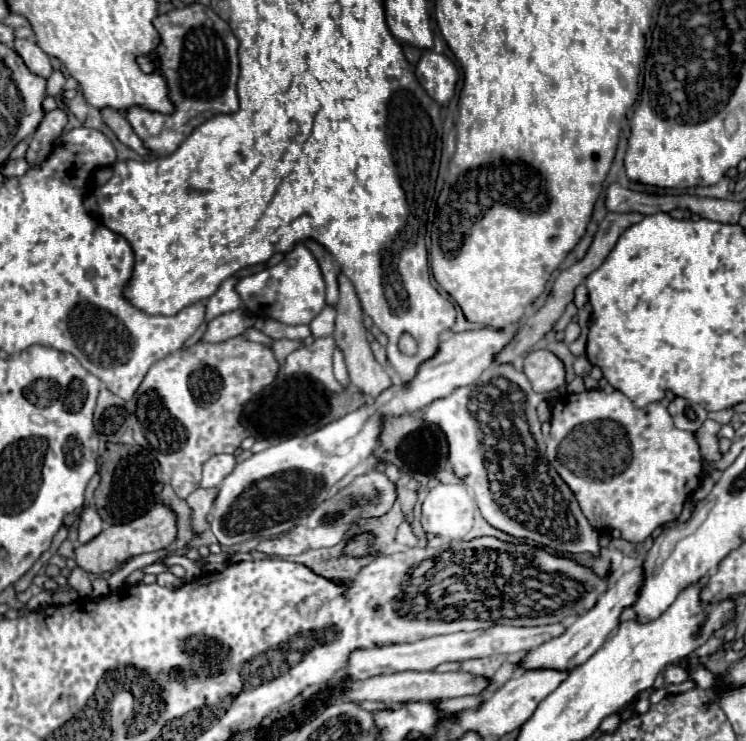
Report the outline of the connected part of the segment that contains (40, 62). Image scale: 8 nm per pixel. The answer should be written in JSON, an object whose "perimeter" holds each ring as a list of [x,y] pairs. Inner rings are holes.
{"perimeter":[[[15,39],[13,47],[21,55],[21,59],[25,61],[25,65],[31,73],[45,77],[45,79],[53,73],[51,63],[49,63],[49,55],[45,55],[33,39]]]}

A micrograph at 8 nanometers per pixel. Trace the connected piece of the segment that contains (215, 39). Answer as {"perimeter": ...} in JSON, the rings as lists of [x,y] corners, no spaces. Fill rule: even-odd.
{"perimeter":[[[201,3],[159,15],[155,19],[155,29],[161,35],[161,45],[153,55],[139,57],[139,65],[149,73],[153,69],[155,55],[161,57],[161,67],[169,83],[169,97],[175,105],[175,113],[163,115],[133,107],[127,111],[127,119],[153,155],[169,155],[209,117],[219,113],[235,113],[239,109],[239,41],[231,33],[229,25],[211,7]]]}

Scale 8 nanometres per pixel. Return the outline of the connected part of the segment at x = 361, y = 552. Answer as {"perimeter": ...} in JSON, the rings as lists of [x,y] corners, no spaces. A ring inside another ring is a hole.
{"perimeter":[[[353,525],[351,527],[351,535],[349,539],[345,539],[345,547],[343,547],[343,553],[347,557],[353,557],[353,559],[359,559],[359,557],[379,557],[383,555],[377,547],[375,547],[375,535],[369,533],[369,531],[361,531],[359,525]]]}

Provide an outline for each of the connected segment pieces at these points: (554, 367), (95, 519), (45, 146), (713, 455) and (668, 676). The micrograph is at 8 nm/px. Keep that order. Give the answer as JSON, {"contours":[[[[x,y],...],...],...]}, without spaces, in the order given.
{"contours":[[[[539,349],[539,351],[527,353],[523,371],[529,377],[533,391],[537,393],[551,393],[565,385],[563,363],[551,351]]],[[[87,507],[87,509],[81,513],[81,523],[79,523],[79,543],[81,543],[81,545],[89,543],[89,541],[95,539],[101,531],[103,531],[103,525],[101,525],[99,513],[97,513],[93,507]]],[[[61,109],[49,111],[43,117],[43,121],[39,123],[39,127],[29,143],[29,149],[27,149],[29,165],[37,165],[41,161],[41,155],[47,155],[51,151],[55,141],[59,141],[59,135],[61,135],[65,123],[67,123],[67,115]]],[[[707,419],[703,423],[703,427],[697,431],[697,441],[699,441],[700,452],[703,459],[709,462],[718,461],[722,458],[719,450],[719,439],[717,439],[717,431],[721,429],[721,425],[717,421]]],[[[667,665],[667,669],[663,671],[667,683],[683,683],[689,679],[689,673],[691,673],[689,669],[683,669],[679,665]]]]}

